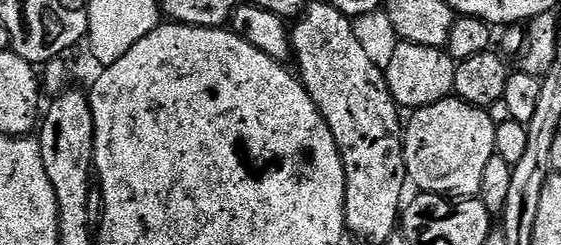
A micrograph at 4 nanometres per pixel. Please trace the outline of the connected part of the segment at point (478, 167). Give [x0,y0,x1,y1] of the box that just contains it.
[403,98,497,198]

